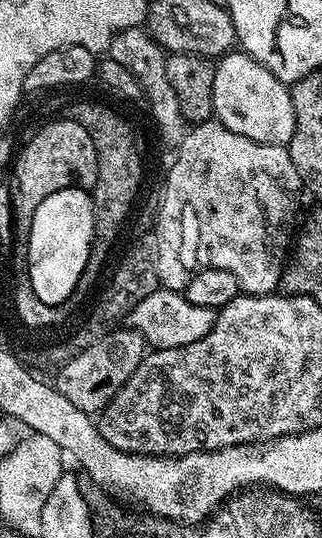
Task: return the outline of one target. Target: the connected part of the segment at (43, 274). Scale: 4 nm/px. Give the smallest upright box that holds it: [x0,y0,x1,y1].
[28,189,96,306]

